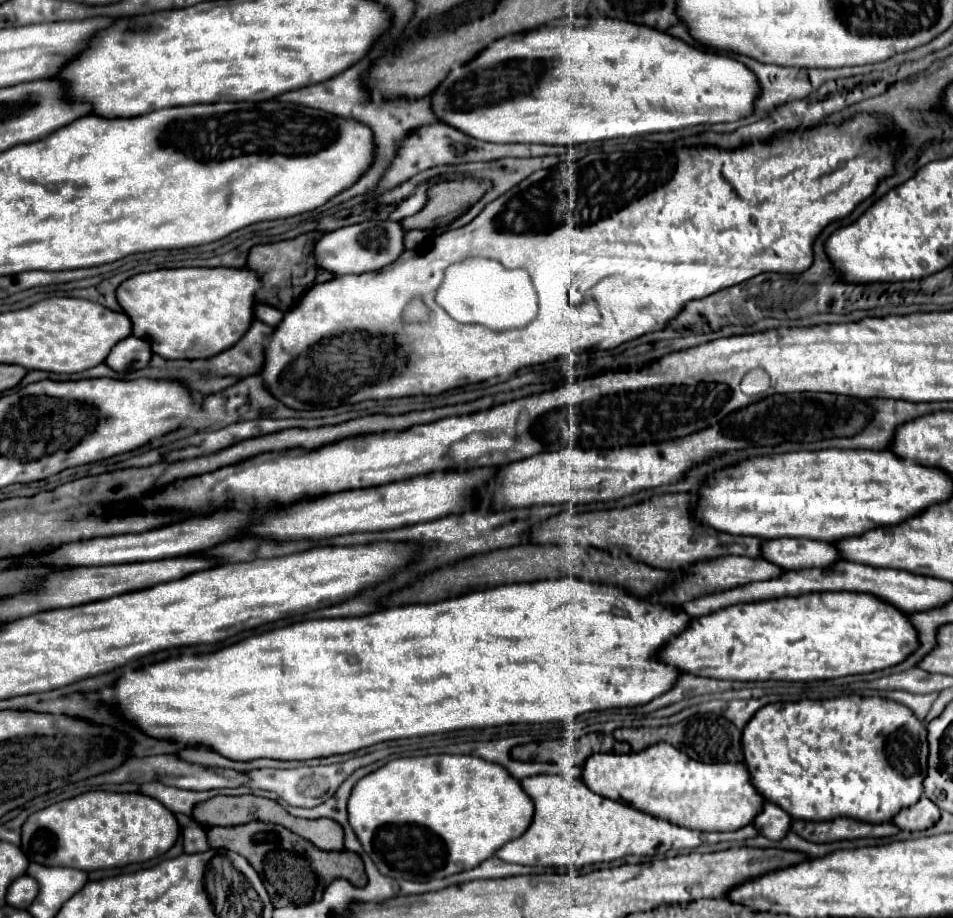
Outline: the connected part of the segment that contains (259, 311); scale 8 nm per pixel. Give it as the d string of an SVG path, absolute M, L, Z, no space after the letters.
M258 304L256 310L254 310L254 318L260 320L260 322L266 322L270 326L276 326L280 320L282 320L282 312L272 308L272 306L264 306L264 304Z

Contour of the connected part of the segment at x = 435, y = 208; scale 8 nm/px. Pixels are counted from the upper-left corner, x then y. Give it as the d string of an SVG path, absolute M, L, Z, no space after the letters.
M460 180L460 182L438 182L426 192L426 204L420 212L400 220L404 230L420 228L432 230L448 226L460 214L464 214L474 202L482 198L488 190L488 184L476 180Z

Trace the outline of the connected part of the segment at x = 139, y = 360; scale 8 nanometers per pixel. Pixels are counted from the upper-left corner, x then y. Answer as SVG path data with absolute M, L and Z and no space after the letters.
M128 336L128 338L120 340L110 350L110 354L108 354L108 358L104 362L114 372L124 374L124 372L134 372L134 370L146 368L150 356L152 356L152 350L150 350L148 340L140 340L136 336Z

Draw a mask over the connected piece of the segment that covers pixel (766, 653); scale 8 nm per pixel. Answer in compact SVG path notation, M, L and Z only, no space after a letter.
M816 592L816 594L802 594L802 596L786 596L786 598L772 598L772 600L762 600L762 602L746 602L746 604L736 604L728 606L724 610L718 610L716 614L708 614L704 618L692 618L688 630L684 634L678 634L664 646L660 652L660 660L676 666L680 672L686 674L696 674L696 676L708 676L708 678L720 678L720 680L826 680L826 678L840 678L840 676L850 676L850 674L866 674L866 672L876 672L884 670L890 666L896 666L904 662L916 648L920 646L920 636L918 630L912 626L908 614L898 610L896 606L888 602L880 602L872 594L864 592Z

